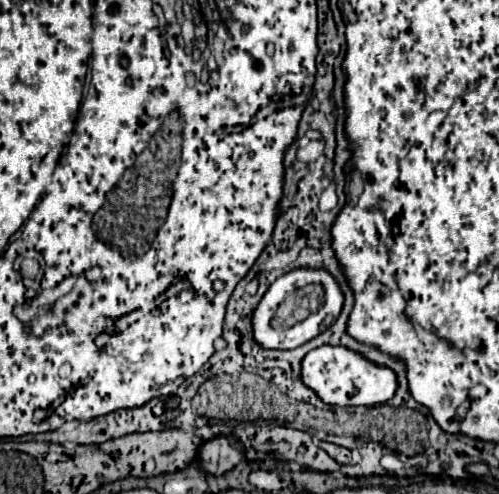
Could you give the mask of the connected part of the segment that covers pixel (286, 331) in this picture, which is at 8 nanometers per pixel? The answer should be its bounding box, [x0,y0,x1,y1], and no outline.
[251,268,343,350]

